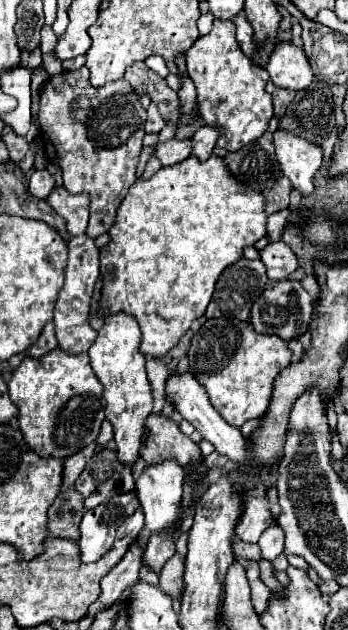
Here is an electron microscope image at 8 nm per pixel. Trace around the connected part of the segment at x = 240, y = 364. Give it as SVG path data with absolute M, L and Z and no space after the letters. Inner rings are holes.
M210 318L192 336L188 348L190 372L206 388L212 406L234 426L252 418L264 418L278 374L290 366L292 352L278 336L256 334L248 322L234 318Z

